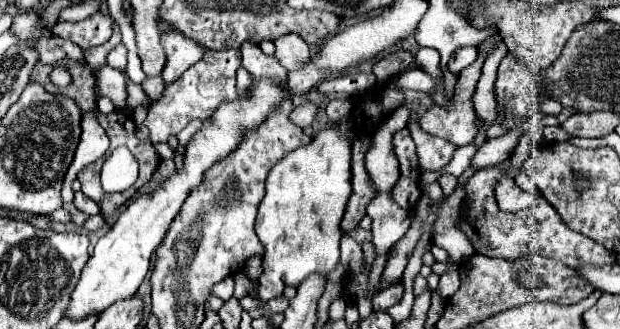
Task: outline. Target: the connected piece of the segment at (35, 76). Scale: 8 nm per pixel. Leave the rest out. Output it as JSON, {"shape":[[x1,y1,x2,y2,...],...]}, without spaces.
{"shape":[[35,63,33,71,31,71,31,79,29,79,29,81,39,83,39,85,43,85,43,87,47,89,47,85,51,83,51,81,49,81,49,71,51,71,51,67,49,67,49,65,45,65,45,63]]}

